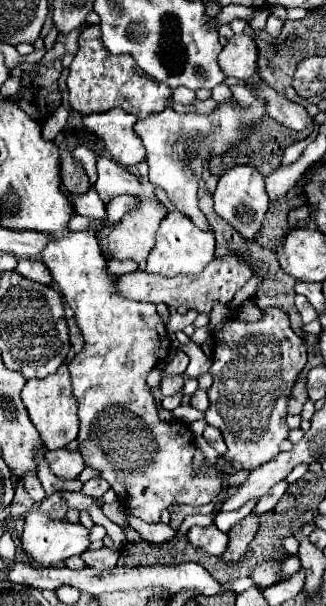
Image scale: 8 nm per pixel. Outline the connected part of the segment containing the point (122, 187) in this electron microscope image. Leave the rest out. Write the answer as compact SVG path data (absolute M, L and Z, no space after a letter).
M105 155L97 157L97 193L101 197L103 203L107 203L107 199L115 197L115 195L141 195L141 197L155 197L155 185L147 183L139 183L137 177L133 173L129 173L123 165L111 161Z

